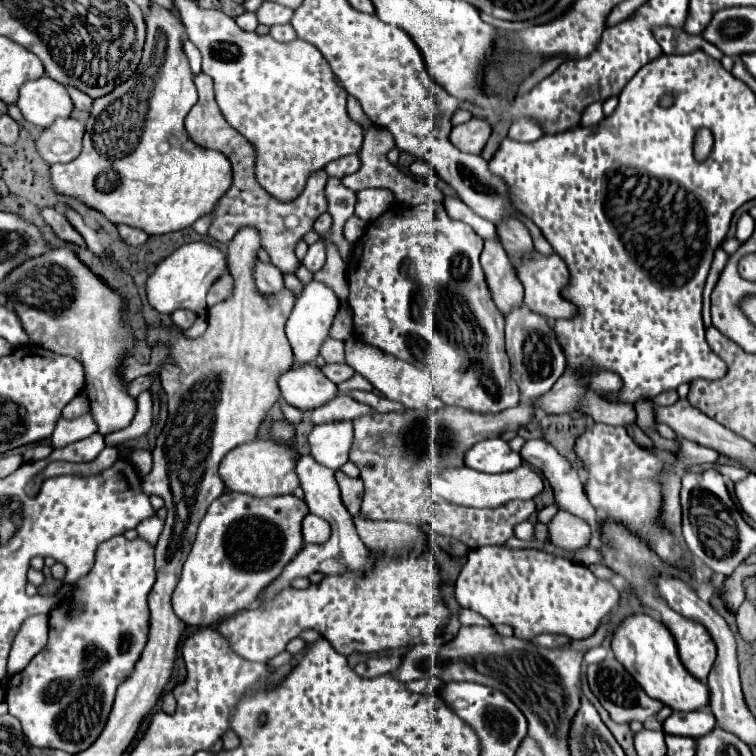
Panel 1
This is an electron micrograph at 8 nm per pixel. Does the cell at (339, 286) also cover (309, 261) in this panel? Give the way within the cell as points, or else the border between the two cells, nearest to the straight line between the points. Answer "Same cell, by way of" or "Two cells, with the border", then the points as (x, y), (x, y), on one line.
Two cells, with the border (314, 273), (318, 273), (326, 263), (327, 244), (325, 243), (325, 241)

